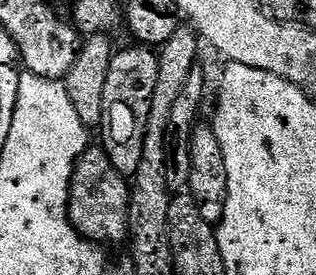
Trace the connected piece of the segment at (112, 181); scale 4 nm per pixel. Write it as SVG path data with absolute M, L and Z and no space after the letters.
M91 147L79 158L71 187L69 216L76 229L88 239L119 241L128 236L131 224L131 185L118 173L102 148Z

